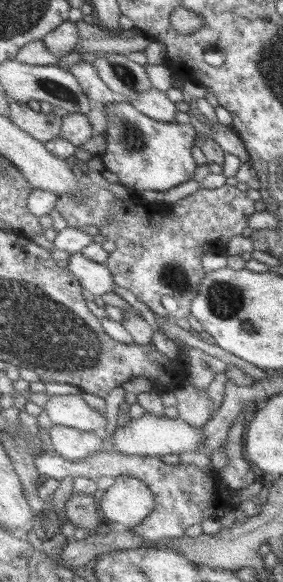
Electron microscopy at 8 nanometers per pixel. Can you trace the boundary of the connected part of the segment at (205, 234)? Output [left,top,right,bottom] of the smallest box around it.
[56,165,255,321]

